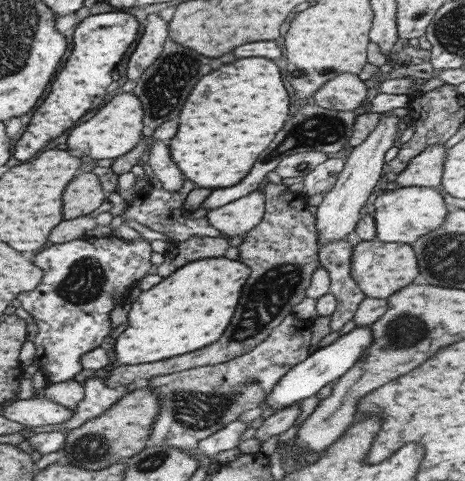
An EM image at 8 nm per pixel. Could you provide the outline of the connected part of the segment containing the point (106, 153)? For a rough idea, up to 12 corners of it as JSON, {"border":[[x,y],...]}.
{"border":[[119,92],[79,125],[69,145],[97,159],[145,137],[140,97]]}

